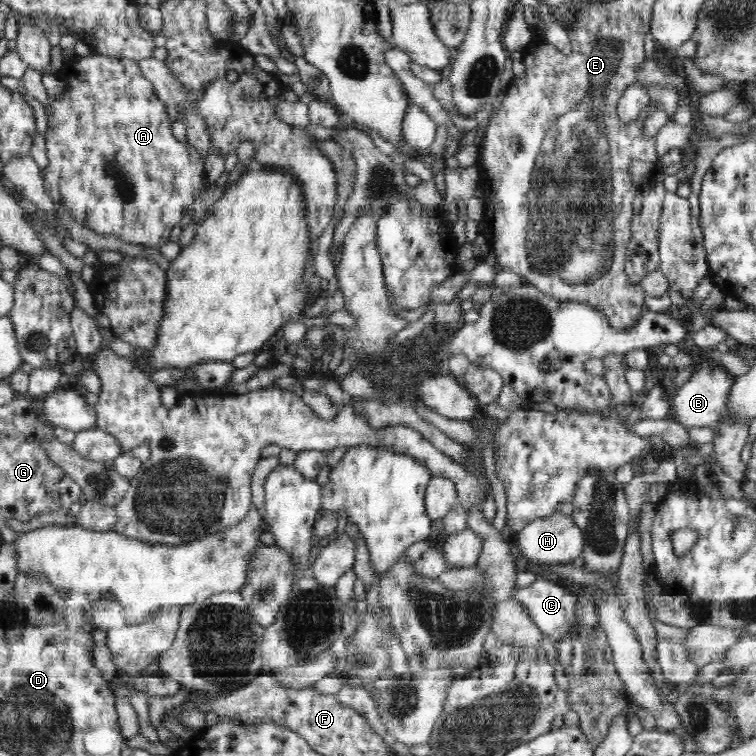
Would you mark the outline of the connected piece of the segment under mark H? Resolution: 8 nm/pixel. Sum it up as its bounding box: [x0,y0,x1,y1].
[514,512,584,566]

